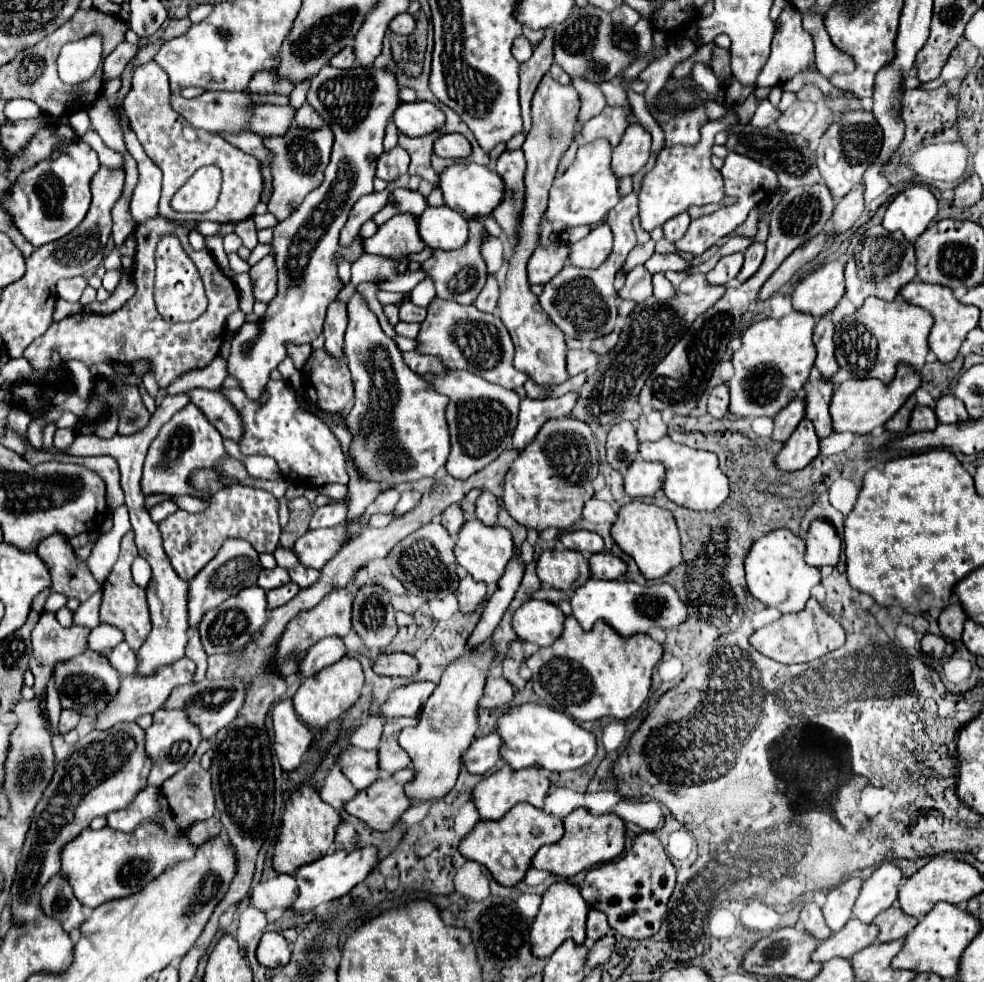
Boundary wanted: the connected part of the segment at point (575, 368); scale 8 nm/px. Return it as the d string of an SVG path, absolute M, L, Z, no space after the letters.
M580 349L580 351L568 351L568 375L574 377L582 371L594 369L598 363L598 355L590 349Z

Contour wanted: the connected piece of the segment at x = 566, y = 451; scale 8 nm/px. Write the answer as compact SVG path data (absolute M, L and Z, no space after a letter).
M576 417L546 421L536 441L510 465L502 497L506 511L528 529L556 527L566 531L580 517L584 501L594 495L592 481L598 473L598 451L592 439L590 427Z

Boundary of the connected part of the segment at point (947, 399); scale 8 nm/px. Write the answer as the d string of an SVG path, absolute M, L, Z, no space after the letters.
M942 395L938 399L938 405L934 411L936 411L936 417L940 423L958 423L958 421L968 419L964 403L960 399L956 399L954 395Z

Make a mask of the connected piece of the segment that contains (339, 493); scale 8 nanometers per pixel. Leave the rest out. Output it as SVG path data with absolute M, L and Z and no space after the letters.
M328 484L318 488L320 494L324 494L332 499L340 500L343 499L347 492L347 485L341 484Z

